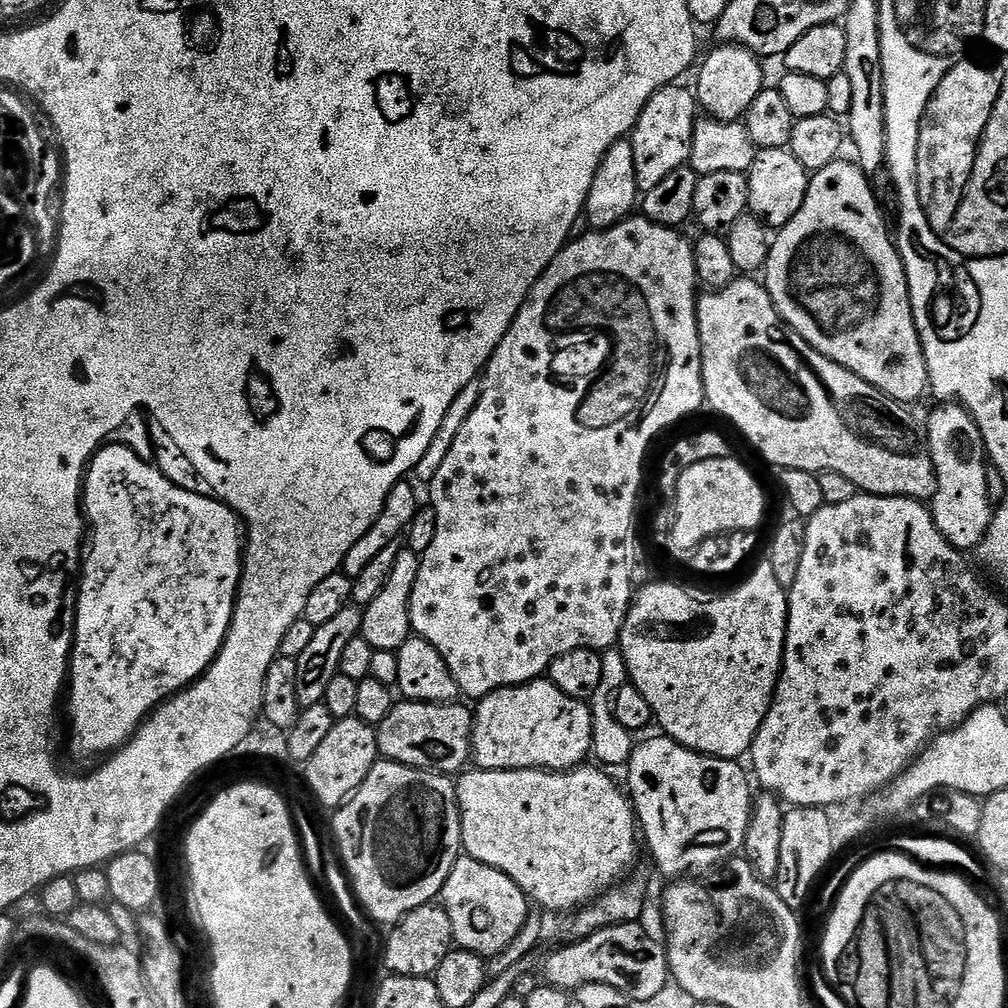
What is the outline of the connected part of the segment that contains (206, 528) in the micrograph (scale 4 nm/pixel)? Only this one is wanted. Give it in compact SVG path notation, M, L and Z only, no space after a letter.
M146 422L146 436L140 436L140 424L116 424L108 426L96 444L82 455L80 480L76 484L76 504L82 509L84 518L84 537L80 540L82 553L82 571L78 576L78 595L76 597L76 623L70 657L70 671L66 681L66 704L68 700L68 720L72 723L72 752L80 760L92 760L95 756L107 757L124 747L131 740L140 725L148 719L150 713L159 708L165 700L200 679L208 667L220 653L220 647L228 637L232 626L232 613L236 611L236 597L242 575L242 558L238 554L240 543L236 533L236 523L231 520L230 513L222 510L222 501L212 497L210 486L200 488L204 496L192 496L188 488L180 488L180 484L172 484L168 476L164 476L164 468L170 458L166 454L166 442L162 438L150 438L164 434L162 424Z

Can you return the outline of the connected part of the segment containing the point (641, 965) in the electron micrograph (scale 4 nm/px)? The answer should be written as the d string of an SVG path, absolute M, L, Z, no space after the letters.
M639 923L615 924L612 928L603 928L581 940L565 943L565 948L550 953L544 960L543 983L549 988L563 988L565 990L596 984L592 986L612 988L615 992L620 993L621 997L628 999L629 996L637 1005L642 1002L650 1002L650 998L655 998L670 982L668 953L665 945L661 941L659 944L656 939L657 937L653 933L647 932Z

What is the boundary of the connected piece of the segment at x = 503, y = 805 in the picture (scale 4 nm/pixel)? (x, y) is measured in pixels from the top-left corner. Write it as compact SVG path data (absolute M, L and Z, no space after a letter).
M581 766L571 772L550 772L538 768L523 768L513 772L485 772L483 770L468 770L456 780L456 797L460 807L460 825L462 826L462 848L467 855L474 857L486 866L496 868L502 874L509 876L523 891L529 901L541 904L541 909L549 908L552 912L571 913L579 910L604 895L609 888L621 883L636 860L636 836L638 840L638 821L632 801L600 768Z

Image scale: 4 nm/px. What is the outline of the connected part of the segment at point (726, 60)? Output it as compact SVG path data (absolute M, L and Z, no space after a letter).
M734 44L716 46L712 53L699 65L700 77L694 83L694 95L699 107L704 108L709 117L714 120L739 121L748 113L750 102L758 98L758 94L764 91L764 68L761 57L756 56L751 50L741 48Z

